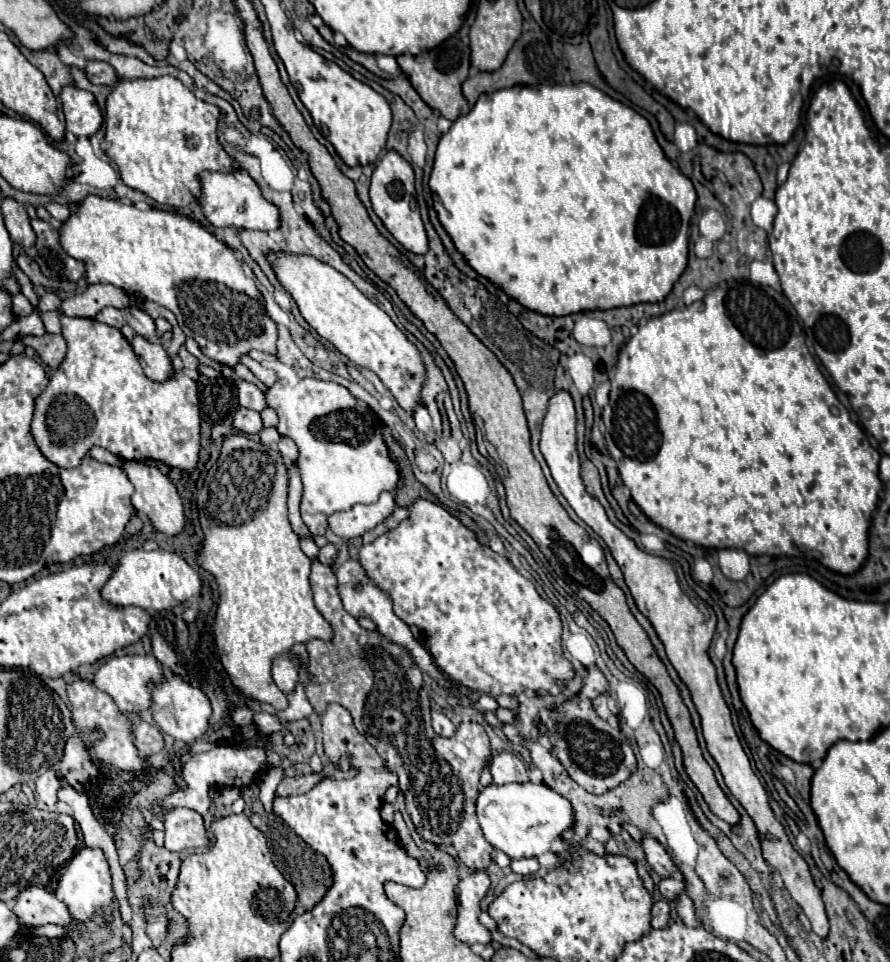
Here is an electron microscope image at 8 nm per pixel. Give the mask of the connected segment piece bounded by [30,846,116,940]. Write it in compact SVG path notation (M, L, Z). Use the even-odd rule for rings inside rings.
M78 848L74 852L74 856L64 864L64 870L52 890L52 894L66 904L72 920L64 926L60 924L44 924L44 926L38 926L38 928L32 928L30 932L34 936L46 936L46 938L70 938L74 928L78 924L86 924L90 922L94 916L102 914L114 900L116 900L116 894L112 890L112 874L110 874L110 866L108 866L108 860L104 856L104 852L100 848Z

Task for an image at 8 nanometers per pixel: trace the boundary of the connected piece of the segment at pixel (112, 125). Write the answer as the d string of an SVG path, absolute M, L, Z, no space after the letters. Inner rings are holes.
M158 76L158 78L136 78L136 80L116 80L112 92L106 98L106 132L104 146L106 156L118 166L122 182L156 200L162 206L184 208L198 200L200 196L200 180L198 174L202 170L214 172L232 172L234 160L228 158L224 148L218 142L218 116L220 110L198 100L180 80L174 76ZM196 136L196 148L190 146L190 138Z

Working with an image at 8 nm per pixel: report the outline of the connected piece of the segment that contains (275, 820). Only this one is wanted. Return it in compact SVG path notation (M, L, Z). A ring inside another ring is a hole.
M274 812L266 814L266 838L268 838L268 848L272 854L272 862L276 864L278 870L282 870L284 878L294 886L298 894L298 902L304 906L304 910L310 910L314 904L320 902L324 892L328 890L328 884L332 884L332 872L324 856L314 852L280 816Z

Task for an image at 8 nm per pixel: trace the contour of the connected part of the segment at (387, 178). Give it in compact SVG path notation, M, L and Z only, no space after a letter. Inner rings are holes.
M384 152L382 160L376 164L370 184L370 202L376 216L382 220L386 230L412 254L426 254L428 252L428 238L424 224L420 220L420 210L416 204L416 190L414 190L414 172L412 166L398 156L396 152Z

